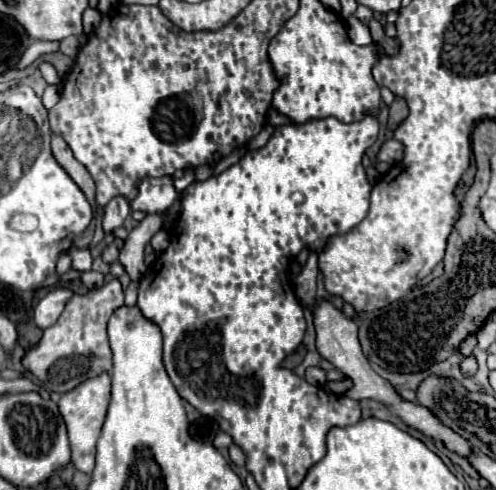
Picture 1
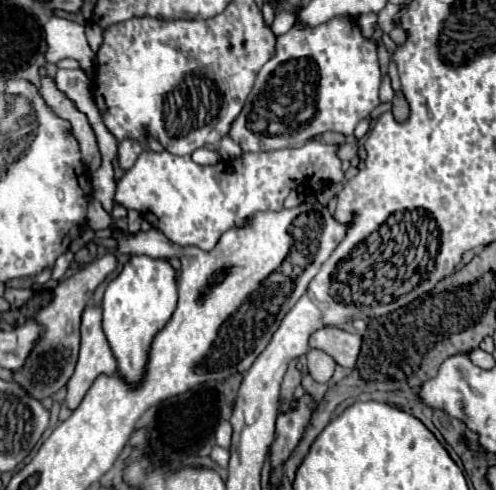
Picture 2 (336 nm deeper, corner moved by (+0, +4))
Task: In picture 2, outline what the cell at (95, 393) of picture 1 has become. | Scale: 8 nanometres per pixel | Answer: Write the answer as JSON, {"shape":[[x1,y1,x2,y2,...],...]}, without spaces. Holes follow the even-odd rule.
{"shape":[[90,304,82,312,82,344,80,344,80,358,74,370,74,376,68,382,66,404,74,410,82,398,86,396,88,388,100,374,114,374,118,368,116,356,106,340,102,330,102,308]]}

